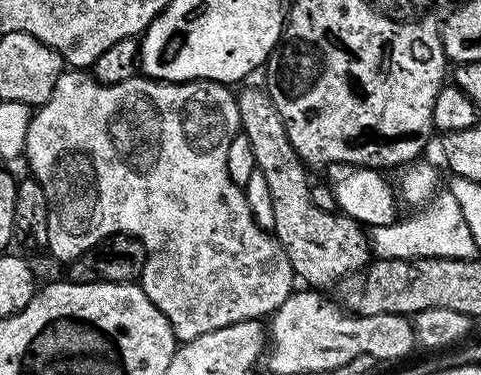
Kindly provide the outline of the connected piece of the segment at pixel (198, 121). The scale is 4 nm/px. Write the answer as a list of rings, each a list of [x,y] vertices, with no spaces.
[[[62,70],[59,81],[55,81],[53,96],[33,111],[33,119],[30,121],[29,128],[27,129],[27,141],[25,142],[25,154],[23,156],[24,162],[29,162],[30,169],[28,170],[31,172],[32,177],[37,179],[39,185],[46,191],[47,201],[49,202],[50,229],[47,232],[47,251],[50,251],[57,259],[72,261],[79,258],[87,249],[91,249],[91,245],[103,241],[109,235],[134,235],[137,239],[140,239],[142,245],[145,246],[145,268],[141,274],[139,285],[145,290],[147,297],[151,297],[151,301],[157,306],[159,311],[167,317],[167,321],[173,326],[173,332],[176,333],[178,340],[181,341],[203,337],[203,333],[211,333],[211,329],[223,329],[227,325],[235,325],[239,321],[247,321],[248,319],[264,320],[266,317],[272,316],[273,312],[281,308],[283,301],[287,301],[287,297],[293,294],[295,290],[295,276],[293,274],[293,266],[283,249],[283,245],[277,240],[276,235],[270,233],[266,228],[260,227],[255,221],[255,217],[247,205],[247,197],[243,188],[235,181],[231,181],[231,177],[227,173],[227,149],[240,131],[241,118],[239,117],[237,101],[234,92],[224,83],[211,83],[207,79],[191,79],[188,83],[165,83],[162,79],[151,79],[148,77],[134,77],[127,81],[119,81],[118,83],[100,83],[98,79],[93,78],[92,74],[85,72],[84,75],[81,71]]]

